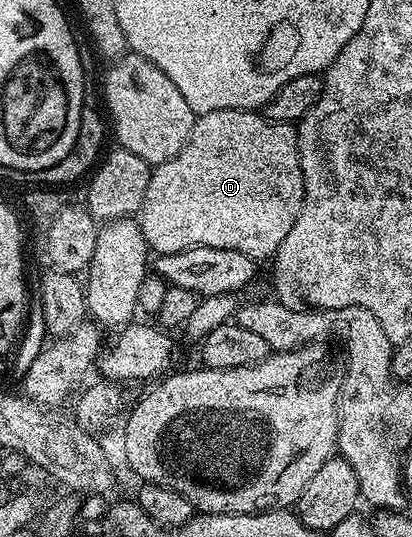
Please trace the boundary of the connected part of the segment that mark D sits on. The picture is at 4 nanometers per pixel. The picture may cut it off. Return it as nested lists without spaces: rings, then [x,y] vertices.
[[[229,108],[228,110],[212,110],[201,113],[195,119],[194,128],[190,132],[188,142],[171,160],[157,165],[151,171],[148,190],[144,190],[144,202],[140,209],[142,233],[146,239],[147,249],[158,256],[167,256],[173,252],[186,252],[189,248],[215,248],[216,250],[236,250],[255,262],[269,261],[278,251],[280,242],[288,238],[288,230],[296,226],[296,218],[300,218],[300,206],[304,202],[304,174],[300,170],[300,154],[298,153],[298,130],[293,123],[267,120],[258,110]]]

